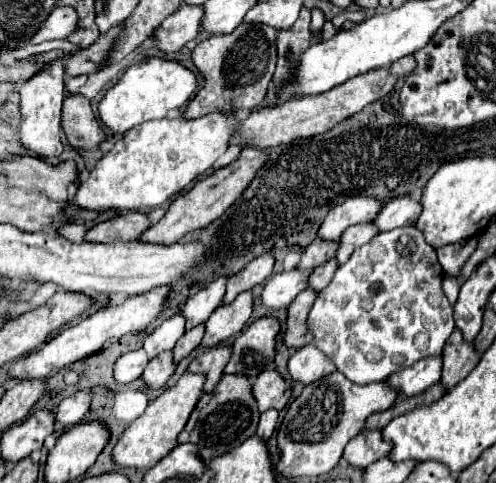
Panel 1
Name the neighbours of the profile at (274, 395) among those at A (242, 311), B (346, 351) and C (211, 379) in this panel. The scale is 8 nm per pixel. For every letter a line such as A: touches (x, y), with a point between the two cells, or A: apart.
A: apart
B: apart
C: apart

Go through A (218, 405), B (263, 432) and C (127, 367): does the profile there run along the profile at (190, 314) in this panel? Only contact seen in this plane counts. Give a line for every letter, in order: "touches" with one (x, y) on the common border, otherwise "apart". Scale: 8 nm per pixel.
A: apart
B: apart
C: apart

